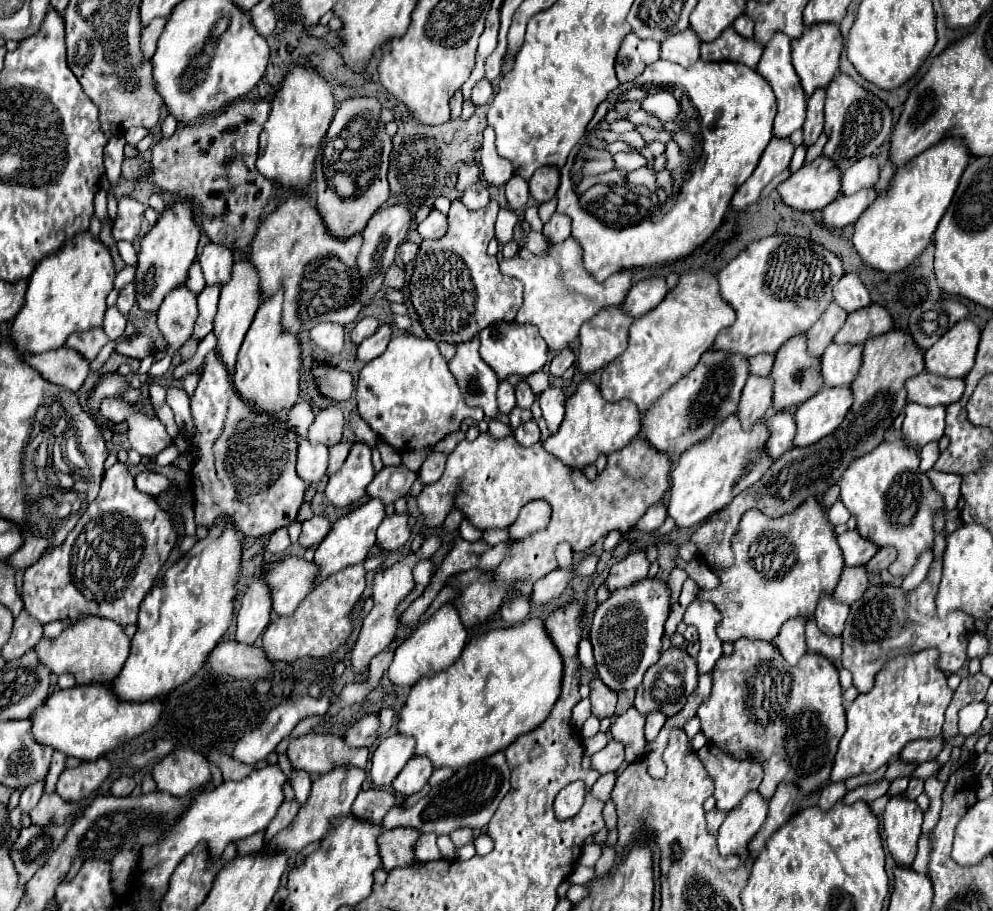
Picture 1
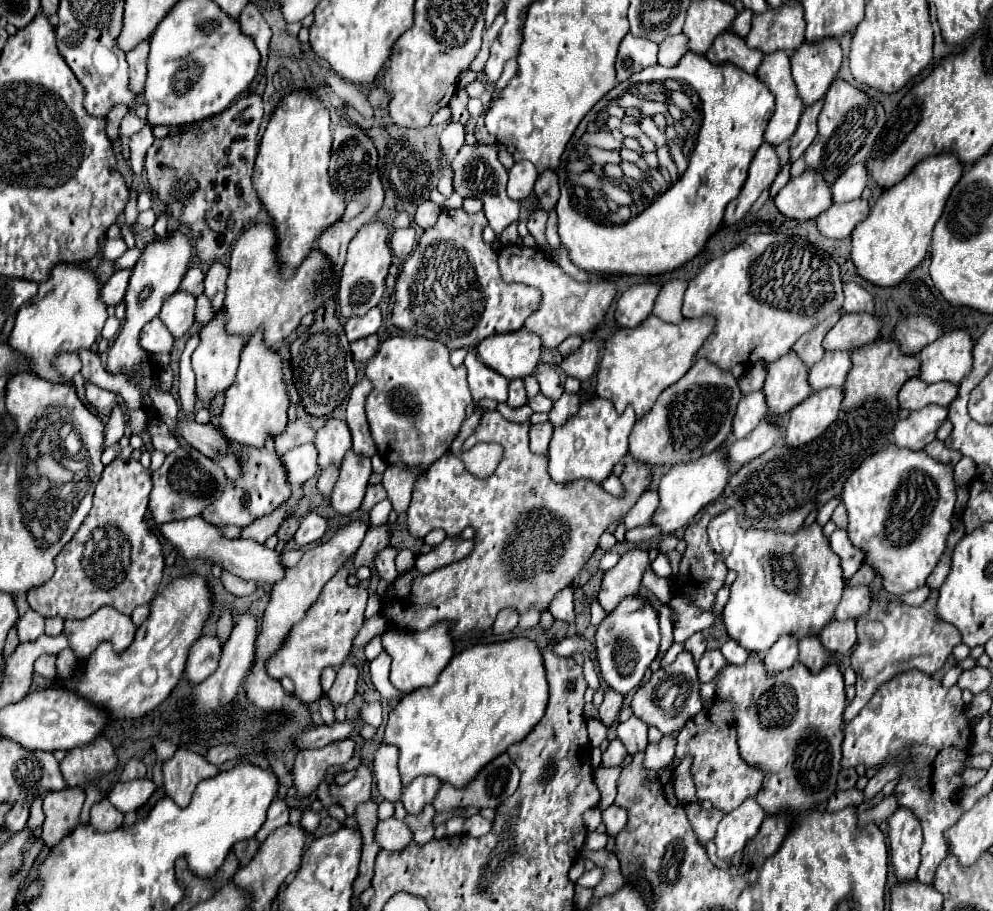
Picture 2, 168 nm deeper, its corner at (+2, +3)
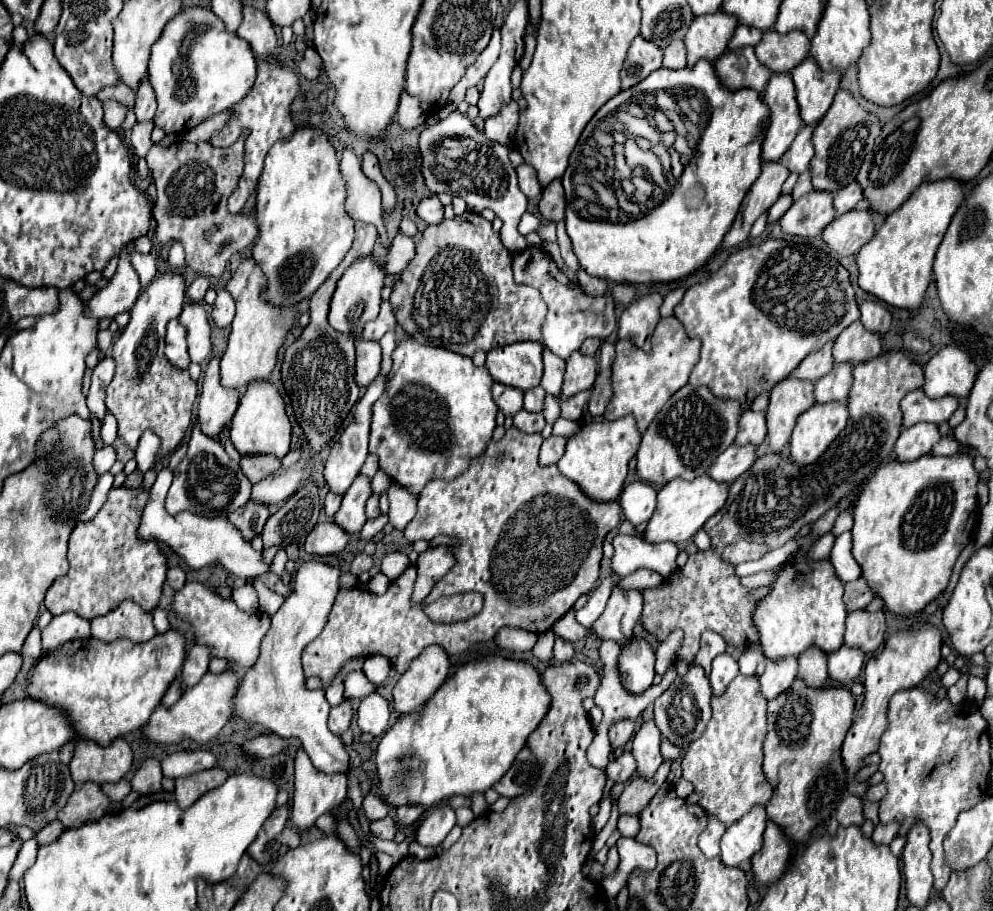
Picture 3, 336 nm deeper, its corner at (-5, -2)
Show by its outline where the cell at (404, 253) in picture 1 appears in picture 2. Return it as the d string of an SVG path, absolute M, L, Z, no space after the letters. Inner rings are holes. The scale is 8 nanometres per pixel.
M405 228L405 230L393 230L389 236L389 246L393 256L405 260L415 246L415 230L413 228Z

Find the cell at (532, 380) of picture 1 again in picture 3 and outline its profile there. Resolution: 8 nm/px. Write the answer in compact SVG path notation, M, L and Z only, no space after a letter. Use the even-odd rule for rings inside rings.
M546 397L544 399L544 409L542 409L542 415L546 419L546 423L554 423L558 417L560 417L560 409L558 409L558 399L556 397Z

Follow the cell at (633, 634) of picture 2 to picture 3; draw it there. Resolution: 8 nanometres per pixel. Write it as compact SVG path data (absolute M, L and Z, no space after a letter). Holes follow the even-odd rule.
M632 637L630 641L626 641L618 657L622 687L626 691L632 691L634 695L644 693L654 679L654 661L654 647L646 639Z

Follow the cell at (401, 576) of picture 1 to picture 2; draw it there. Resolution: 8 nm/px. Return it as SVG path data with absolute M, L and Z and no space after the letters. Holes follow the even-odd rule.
M343 666L337 670L337 680L333 688L327 692L331 706L347 706L347 702L355 696L355 682L357 682L357 668Z

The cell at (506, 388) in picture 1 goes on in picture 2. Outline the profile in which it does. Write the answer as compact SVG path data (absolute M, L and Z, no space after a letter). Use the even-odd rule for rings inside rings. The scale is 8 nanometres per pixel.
M511 380L509 382L509 400L507 400L507 404L511 408L519 408L525 402L527 402L527 396L525 396L525 384L523 384L523 380Z

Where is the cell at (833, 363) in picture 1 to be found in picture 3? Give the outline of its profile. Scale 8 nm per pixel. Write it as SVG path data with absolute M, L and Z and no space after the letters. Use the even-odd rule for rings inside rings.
M836 363L832 371L824 377L820 377L814 385L814 397L816 403L828 403L828 401L848 401L848 393L852 387L852 363Z

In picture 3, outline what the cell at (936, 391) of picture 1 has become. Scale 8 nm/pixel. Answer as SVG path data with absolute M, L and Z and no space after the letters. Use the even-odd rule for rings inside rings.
M922 389L910 391L902 399L904 427L912 427L916 423L942 423L948 421L950 415L960 407L960 399L946 395L942 399L930 399Z

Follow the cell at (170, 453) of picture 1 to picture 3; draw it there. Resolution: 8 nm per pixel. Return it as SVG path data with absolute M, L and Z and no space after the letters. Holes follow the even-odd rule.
M162 467L160 473L157 474L156 483L152 485L152 497L150 497L150 501L142 513L142 521L140 521L140 529L138 529L142 539L158 539L158 541L166 543L192 569L202 569L210 563L220 563L228 573L242 577L246 581L252 581L260 575L270 573L270 563L264 561L260 551L254 551L250 547L250 543L244 541L240 531L236 531L236 527L232 527L228 523L228 519L224 519L224 517L206 519L206 517L192 515L188 511L182 511L182 513L170 517L164 511L164 497L166 497L170 481L172 481L172 469Z

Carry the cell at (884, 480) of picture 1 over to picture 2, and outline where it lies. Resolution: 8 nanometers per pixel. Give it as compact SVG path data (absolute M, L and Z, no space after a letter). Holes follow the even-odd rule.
M889 444L865 458L847 478L841 500L849 514L849 540L865 552L863 562L881 576L883 588L903 596L925 586L927 576L945 552L951 532L957 500L953 468L929 458L923 450L901 450Z

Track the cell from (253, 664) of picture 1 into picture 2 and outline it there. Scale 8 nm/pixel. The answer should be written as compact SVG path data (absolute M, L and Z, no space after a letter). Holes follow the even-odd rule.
M201 636L195 646L189 650L187 666L185 666L185 678L191 684L199 684L213 670L217 670L219 664L219 638L217 636Z

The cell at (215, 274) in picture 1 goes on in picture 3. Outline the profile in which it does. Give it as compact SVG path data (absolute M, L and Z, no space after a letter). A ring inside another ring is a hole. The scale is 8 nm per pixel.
M226 287L218 289L218 297L212 309L212 319L218 327L228 327L234 319L234 299Z

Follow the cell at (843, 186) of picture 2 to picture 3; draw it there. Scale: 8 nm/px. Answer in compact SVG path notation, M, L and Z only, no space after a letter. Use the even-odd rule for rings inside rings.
M854 181L848 187L834 193L834 209L836 209L836 213L852 211L862 199L864 199L864 195L862 195L862 189L860 189L860 183Z

